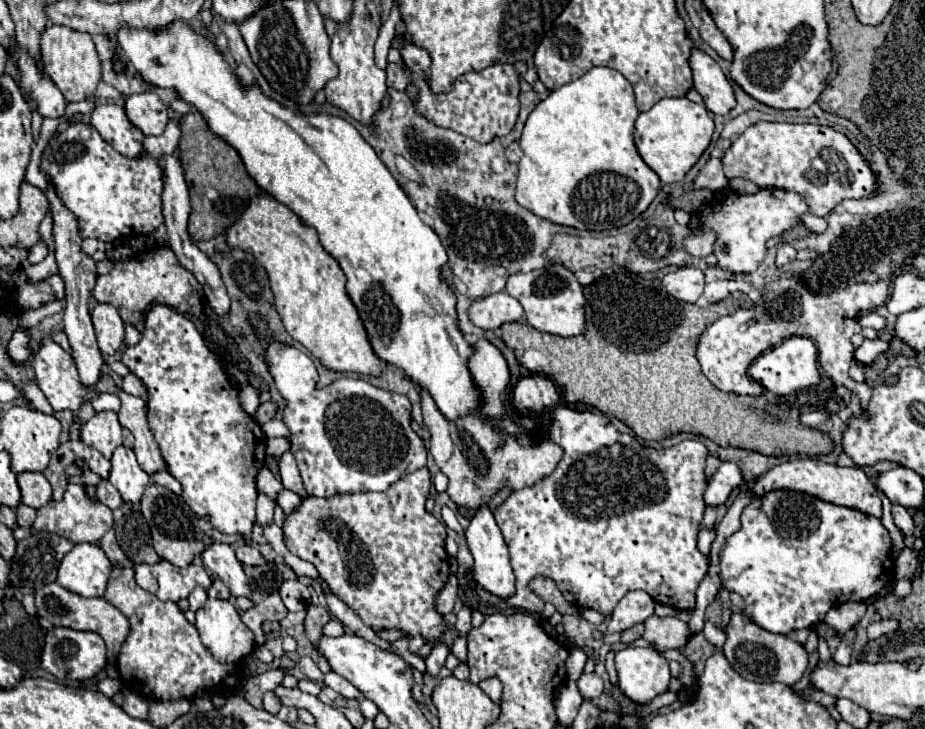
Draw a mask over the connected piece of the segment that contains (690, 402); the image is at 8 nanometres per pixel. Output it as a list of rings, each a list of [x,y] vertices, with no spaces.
[[[628,273],[602,275],[594,283],[584,287],[586,297],[586,331],[572,337],[544,339],[540,347],[548,351],[548,371],[544,371],[562,391],[567,405],[583,403],[600,409],[606,415],[614,415],[626,423],[638,437],[646,441],[660,441],[674,433],[696,433],[716,441],[720,447],[740,447],[748,451],[758,451],[762,455],[826,455],[832,451],[832,439],[812,427],[804,427],[794,411],[776,411],[774,395],[762,397],[742,397],[736,393],[724,393],[716,389],[700,371],[694,357],[700,333],[712,325],[718,317],[734,313],[738,307],[752,307],[748,295],[736,293],[720,303],[710,303],[708,307],[698,307],[692,303],[678,301],[670,297],[660,281],[644,281]]]

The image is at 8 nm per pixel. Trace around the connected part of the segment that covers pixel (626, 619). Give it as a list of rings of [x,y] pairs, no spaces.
[[[628,591],[616,605],[612,619],[608,623],[608,629],[603,633],[594,631],[593,637],[598,639],[607,634],[626,631],[626,629],[634,627],[636,623],[646,621],[648,615],[654,615],[654,607],[656,607],[656,603],[646,591]]]

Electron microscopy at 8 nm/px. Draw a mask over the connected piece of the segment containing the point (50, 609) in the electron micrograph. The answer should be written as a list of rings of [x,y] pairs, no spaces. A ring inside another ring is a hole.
[[[50,583],[36,591],[36,609],[38,609],[38,615],[46,617],[52,625],[98,633],[106,641],[108,663],[116,663],[116,655],[118,655],[118,651],[128,635],[128,629],[130,629],[128,619],[116,607],[112,607],[104,599],[86,599],[86,597],[80,597],[80,595],[60,587],[58,583]]]

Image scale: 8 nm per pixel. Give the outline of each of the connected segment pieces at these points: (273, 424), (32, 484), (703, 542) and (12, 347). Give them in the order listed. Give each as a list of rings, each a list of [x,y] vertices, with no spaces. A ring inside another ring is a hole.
[[[276,417],[270,419],[268,423],[264,423],[262,431],[264,431],[266,437],[284,437],[284,435],[290,433],[288,427],[286,427],[286,423],[282,419],[276,419]]]
[[[20,473],[18,485],[20,485],[20,493],[22,493],[20,503],[24,503],[32,509],[40,509],[42,505],[46,505],[52,499],[52,487],[42,473]]]
[[[714,527],[712,529],[702,529],[698,533],[698,549],[702,553],[710,553],[710,545],[712,545],[712,539],[714,537],[716,537],[716,529]]]
[[[18,329],[10,343],[8,343],[8,355],[16,361],[16,363],[24,363],[28,359],[28,335],[24,329]]]

